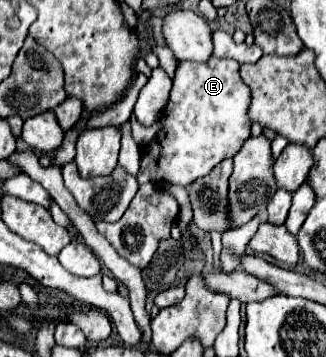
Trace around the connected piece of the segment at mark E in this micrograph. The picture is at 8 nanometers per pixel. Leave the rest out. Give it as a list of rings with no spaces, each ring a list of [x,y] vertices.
[[[212,57],[208,63],[188,63],[180,61],[174,87],[170,91],[170,101],[162,115],[162,131],[150,143],[146,153],[142,155],[142,171],[138,175],[138,183],[168,179],[176,185],[190,185],[194,179],[204,177],[214,165],[218,165],[226,157],[234,157],[244,141],[250,137],[250,119],[246,109],[250,105],[250,89],[242,83],[238,73],[238,63],[232,59],[216,59]]]

